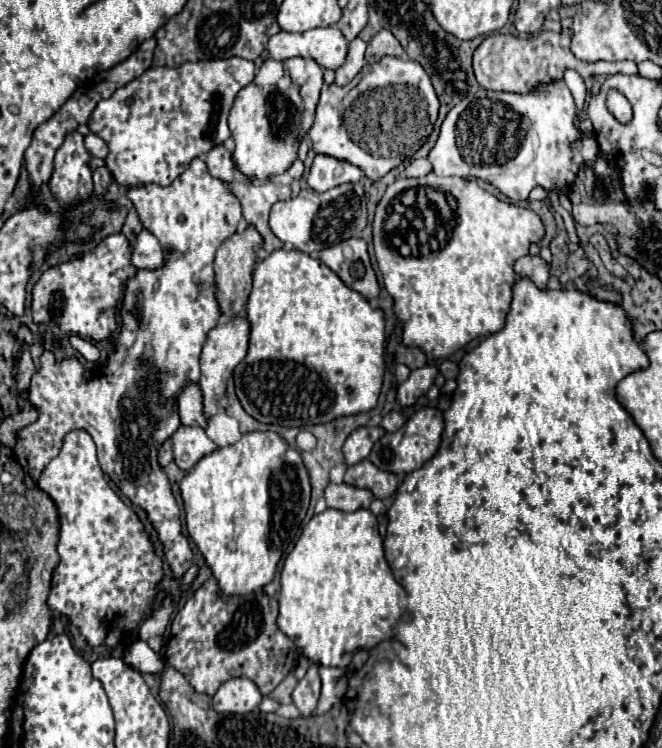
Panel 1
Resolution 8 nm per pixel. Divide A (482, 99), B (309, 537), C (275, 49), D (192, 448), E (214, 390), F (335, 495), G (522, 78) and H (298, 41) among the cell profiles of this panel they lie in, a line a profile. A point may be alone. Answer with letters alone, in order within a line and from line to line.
A
B
C H
D
E
F
G

